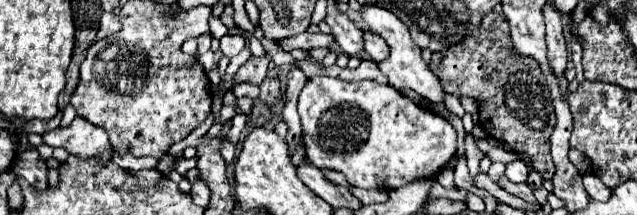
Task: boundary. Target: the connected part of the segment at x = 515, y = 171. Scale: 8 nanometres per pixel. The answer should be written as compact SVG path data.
M511 161L507 163L507 169L505 169L505 177L513 183L525 183L527 181L527 165L523 161Z

